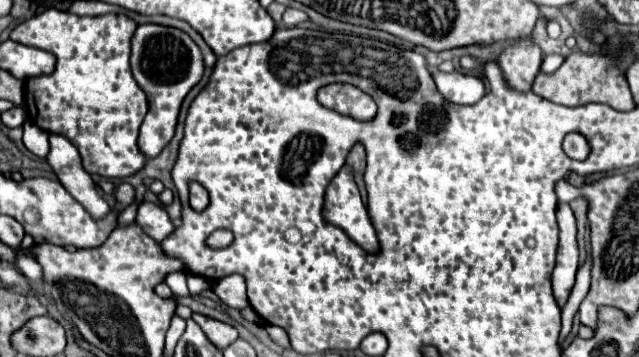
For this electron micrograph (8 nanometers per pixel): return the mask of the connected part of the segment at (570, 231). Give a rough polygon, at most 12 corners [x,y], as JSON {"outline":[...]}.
{"outline":[[559,204],[559,244],[552,288],[564,306],[578,270],[576,220]]}

